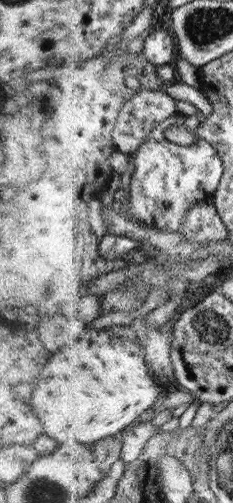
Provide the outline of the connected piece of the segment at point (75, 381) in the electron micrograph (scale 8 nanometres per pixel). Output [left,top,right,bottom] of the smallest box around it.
[31,318,167,445]

